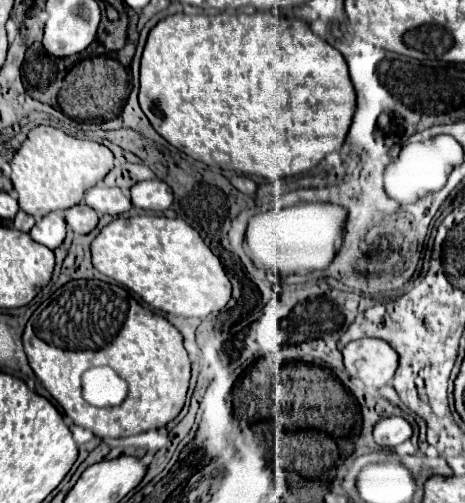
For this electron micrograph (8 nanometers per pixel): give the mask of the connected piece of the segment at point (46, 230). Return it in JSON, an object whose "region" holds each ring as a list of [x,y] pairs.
{"region":[[[54,210],[52,214],[44,216],[42,220],[36,222],[36,226],[30,230],[30,236],[48,246],[50,250],[56,250],[64,238],[66,238],[66,220],[64,220],[64,212],[62,210]]]}

